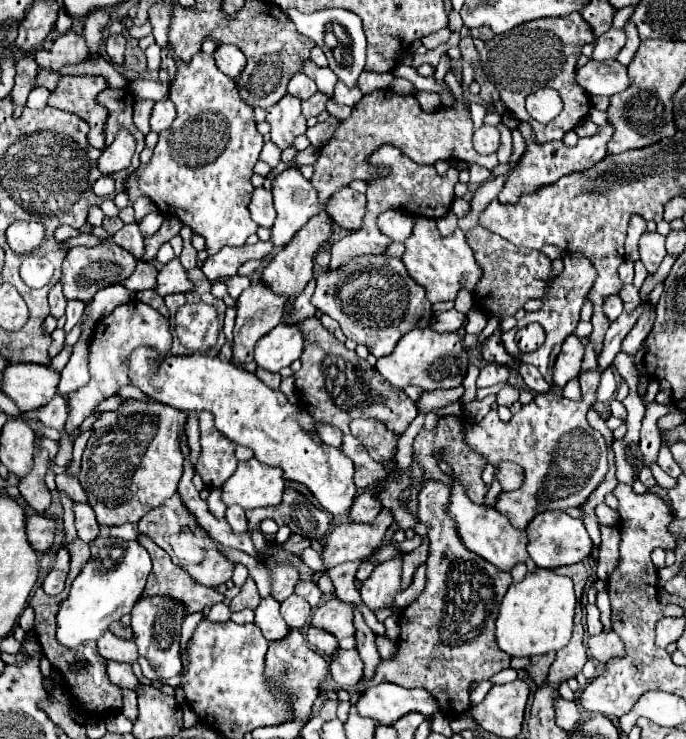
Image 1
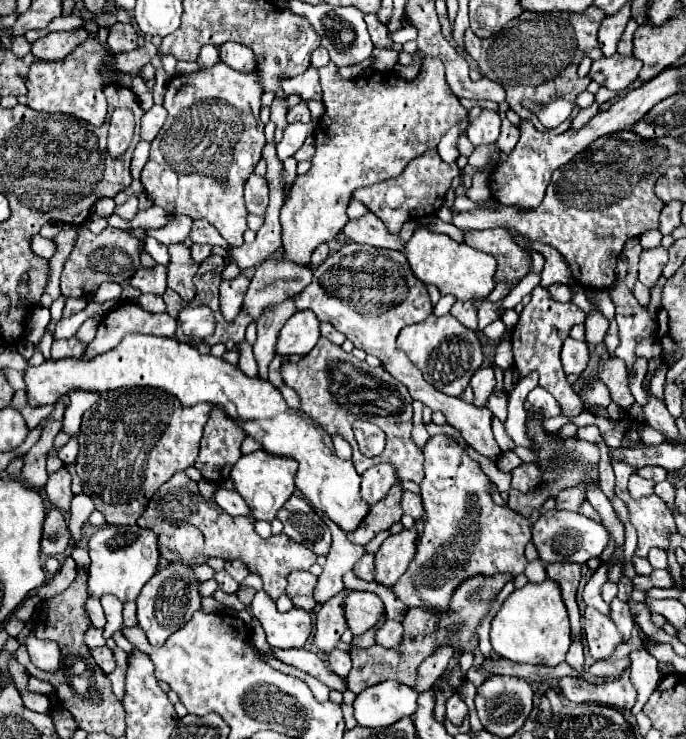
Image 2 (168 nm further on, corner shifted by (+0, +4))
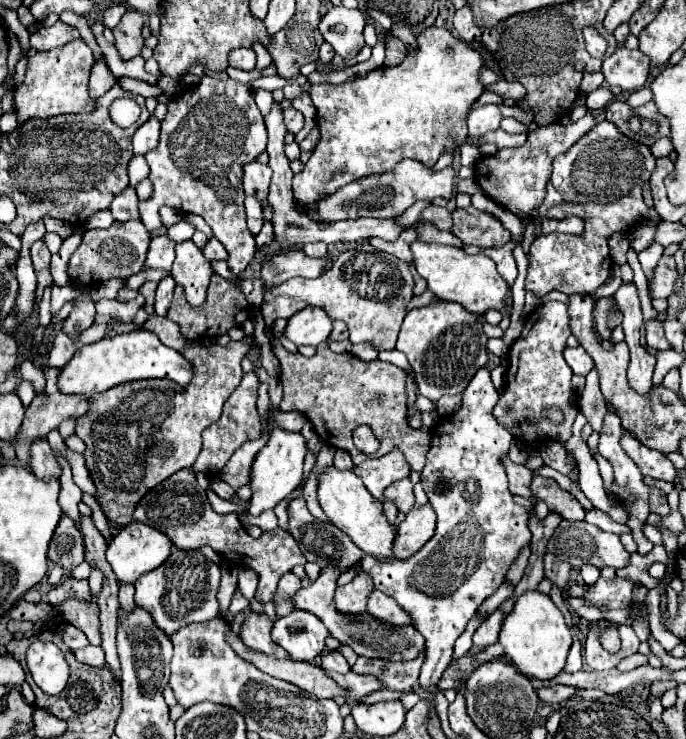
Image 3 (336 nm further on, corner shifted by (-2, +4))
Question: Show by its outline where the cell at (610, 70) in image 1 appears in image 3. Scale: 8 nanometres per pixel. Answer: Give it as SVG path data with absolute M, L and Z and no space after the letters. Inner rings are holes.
M618 48L612 56L604 58L602 74L608 86L620 86L622 90L638 90L644 86L650 74L650 60L640 50Z

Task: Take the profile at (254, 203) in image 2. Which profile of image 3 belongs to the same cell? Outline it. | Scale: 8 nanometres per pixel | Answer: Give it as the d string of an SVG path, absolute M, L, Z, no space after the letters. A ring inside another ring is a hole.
M260 162L246 164L244 166L244 176L242 176L246 196L254 196L256 200L266 202L268 188L270 188L270 178L272 178L270 166L260 164Z

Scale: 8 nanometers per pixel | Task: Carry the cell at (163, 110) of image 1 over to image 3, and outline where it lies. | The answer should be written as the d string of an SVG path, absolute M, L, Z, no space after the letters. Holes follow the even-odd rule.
M150 116L150 120L142 124L140 130L134 132L134 138L132 138L134 154L146 154L152 148L156 148L158 136L160 136L160 120L156 116Z

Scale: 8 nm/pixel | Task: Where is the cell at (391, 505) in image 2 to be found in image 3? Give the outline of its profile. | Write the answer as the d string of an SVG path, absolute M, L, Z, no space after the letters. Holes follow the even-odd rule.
M408 478L400 480L400 482L394 482L390 484L384 494L382 494L382 500L390 500L396 504L396 508L400 512L410 512L412 506L414 506L414 494L412 494L412 482Z

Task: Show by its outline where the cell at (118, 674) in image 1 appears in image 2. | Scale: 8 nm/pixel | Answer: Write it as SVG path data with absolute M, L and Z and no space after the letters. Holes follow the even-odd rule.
M108 646L94 648L94 650L92 650L92 656L94 656L96 664L104 670L104 674L108 674L108 672L112 672L112 670L116 668L116 666L114 666L114 654L112 654L112 650L110 650Z

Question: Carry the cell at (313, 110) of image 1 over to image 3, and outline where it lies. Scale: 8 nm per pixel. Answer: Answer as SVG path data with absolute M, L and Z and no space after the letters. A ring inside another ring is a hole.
M284 108L284 124L286 124L286 128L290 130L290 132L300 132L302 130L302 126L304 126L304 116L302 116L302 112L298 112L296 108Z

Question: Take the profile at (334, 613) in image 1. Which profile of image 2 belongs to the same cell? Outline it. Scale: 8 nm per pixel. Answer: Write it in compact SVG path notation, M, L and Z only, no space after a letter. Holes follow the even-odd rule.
M350 592L346 598L346 622L354 636L374 628L384 616L384 604L374 592Z

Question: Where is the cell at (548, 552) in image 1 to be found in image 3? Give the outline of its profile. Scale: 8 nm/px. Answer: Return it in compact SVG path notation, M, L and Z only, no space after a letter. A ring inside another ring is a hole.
M570 520L560 522L556 532L550 536L546 550L552 552L554 556L558 556L560 560L572 564L574 568L580 568L584 564L592 564L592 566L598 566L598 568L604 568L604 566L622 568L622 566L628 564L628 558L630 558L630 554L622 546L618 534L600 530L598 526L588 524L588 522L570 522Z

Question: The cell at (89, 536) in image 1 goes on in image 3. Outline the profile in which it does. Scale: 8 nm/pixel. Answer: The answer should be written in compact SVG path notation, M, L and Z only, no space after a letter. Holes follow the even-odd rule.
M36 440L32 444L32 472L42 480L58 480L62 474L62 466L46 440Z

